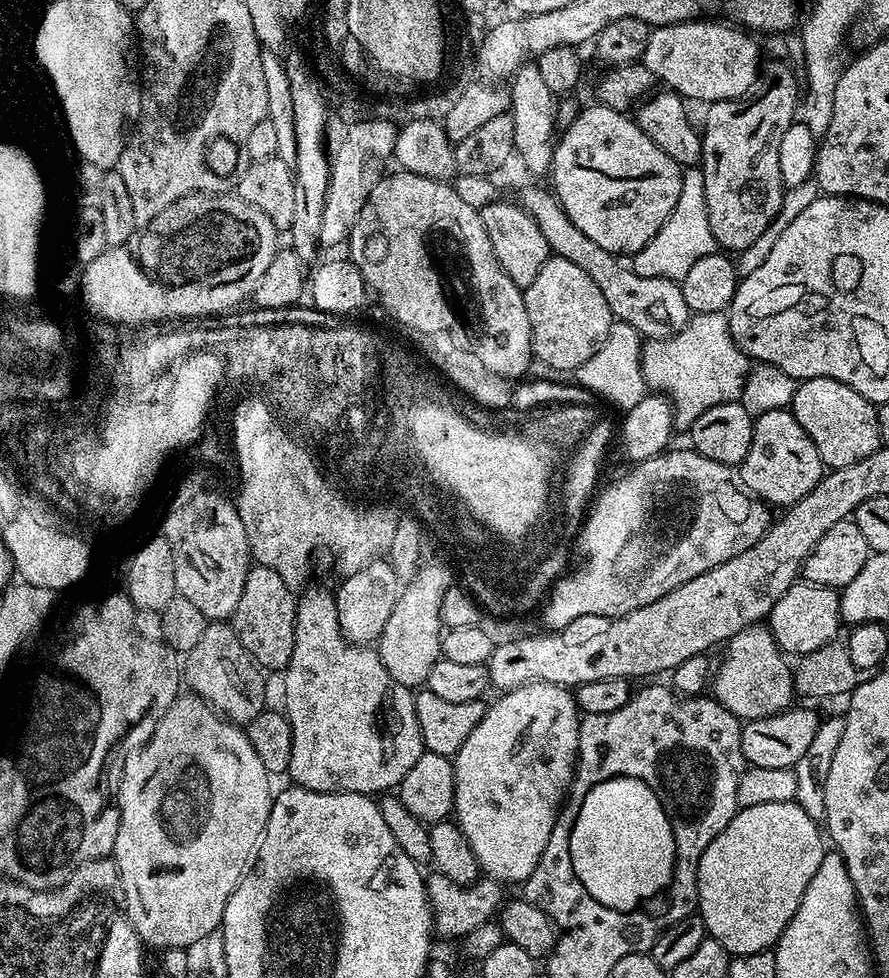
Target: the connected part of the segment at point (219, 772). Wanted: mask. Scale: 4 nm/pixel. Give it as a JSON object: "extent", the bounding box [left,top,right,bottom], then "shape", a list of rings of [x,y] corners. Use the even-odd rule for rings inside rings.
{"extent":[114,694,274,950],"shape":[[[195,694],[177,696],[176,701],[162,714],[152,737],[141,748],[135,748],[124,760],[124,769],[120,775],[120,789],[116,795],[116,801],[120,807],[120,825],[118,838],[114,842],[114,859],[126,890],[128,917],[134,922],[141,941],[149,949],[188,950],[192,948],[191,944],[206,939],[215,928],[217,931],[223,925],[229,902],[249,879],[250,873],[260,859],[260,853],[264,850],[264,837],[270,831],[274,815],[272,780],[274,780],[273,773],[269,772],[262,762],[247,731],[233,720],[229,720],[227,716],[217,712],[211,704],[207,704],[201,696]]]}

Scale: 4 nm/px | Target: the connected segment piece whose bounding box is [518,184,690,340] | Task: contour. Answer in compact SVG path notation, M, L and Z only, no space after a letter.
M532 184L521 190L518 203L538 222L540 229L546 234L549 249L555 255L574 262L574 266L582 266L582 270L586 270L586 274L590 274L590 278L598 282L598 290L602 290L602 298L606 298L606 306L610 306L617 321L629 323L648 340L665 340L688 325L690 313L682 298L679 283L661 276L642 278L642 274L634 271L621 257L590 242L590 238L586 238L586 234L582 234L578 226L574 226L574 222L560 205L560 197L551 187L539 188Z

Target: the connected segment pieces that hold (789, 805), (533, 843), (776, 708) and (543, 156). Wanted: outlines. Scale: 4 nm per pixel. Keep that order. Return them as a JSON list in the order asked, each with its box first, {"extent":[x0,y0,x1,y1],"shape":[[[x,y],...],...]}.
[{"extent":[696,800,826,958],"shape":[[[795,800],[790,802],[766,802],[762,806],[740,808],[734,814],[734,818],[730,818],[726,830],[722,830],[722,834],[718,834],[718,838],[714,838],[714,842],[710,842],[710,846],[706,846],[706,850],[702,850],[702,858],[698,862],[698,898],[696,899],[696,907],[698,915],[700,915],[704,923],[705,933],[711,939],[719,942],[728,951],[729,957],[732,958],[769,951],[794,918],[794,914],[802,902],[802,894],[806,894],[806,886],[810,886],[810,878],[814,878],[814,874],[818,871],[818,866],[822,866],[822,858],[826,851],[823,839],[825,840],[825,837],[822,835],[821,825],[812,820],[809,814],[806,814],[806,811],[802,810],[802,806],[797,804]]]},{"extent":[454,682,582,885],"shape":[[[550,682],[527,684],[525,687],[516,688],[513,692],[505,692],[499,698],[501,700],[493,708],[491,705],[487,709],[482,722],[472,731],[463,750],[456,753],[454,757],[456,765],[456,807],[454,809],[454,820],[455,823],[460,825],[462,834],[466,834],[466,838],[478,858],[481,869],[497,882],[503,882],[505,885],[516,883],[516,885],[519,885],[521,882],[531,878],[534,870],[540,865],[542,854],[550,842],[550,834],[554,830],[557,820],[560,819],[562,805],[569,795],[572,781],[576,775],[576,765],[580,754],[580,721],[582,713],[573,689],[562,684],[551,684]]]},{"extent":[711,626,793,722],"shape":[[[753,626],[734,634],[726,642],[728,653],[720,668],[715,669],[711,681],[714,698],[723,708],[730,710],[737,720],[747,722],[773,716],[793,707],[793,669],[788,666],[785,653],[781,652],[767,626]]]},{"extent":[510,62,558,172],"shape":[[[536,62],[525,64],[512,83],[510,114],[514,118],[516,156],[524,159],[525,166],[532,172],[544,172],[547,168],[549,171],[554,164],[554,145],[558,140],[558,97],[550,90],[543,70]]]}]

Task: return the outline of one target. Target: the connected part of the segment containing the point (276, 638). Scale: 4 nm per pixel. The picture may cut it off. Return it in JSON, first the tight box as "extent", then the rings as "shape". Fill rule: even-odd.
{"extent":[234,564,297,669],"shape":[[[261,564],[249,567],[246,586],[242,586],[242,598],[236,607],[234,627],[240,640],[246,646],[261,669],[287,669],[296,655],[296,607],[297,593],[292,593],[289,581],[272,568]]]}

